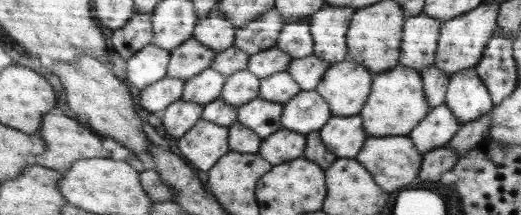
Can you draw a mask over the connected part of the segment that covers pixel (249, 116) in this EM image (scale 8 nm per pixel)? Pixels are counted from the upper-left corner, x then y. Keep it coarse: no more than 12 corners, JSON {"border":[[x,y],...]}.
{"border":[[258,97],[238,108],[237,122],[263,139],[284,127],[285,105]]}

